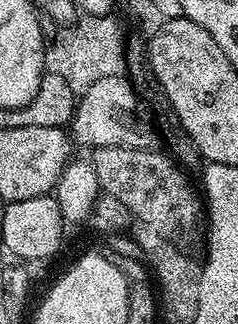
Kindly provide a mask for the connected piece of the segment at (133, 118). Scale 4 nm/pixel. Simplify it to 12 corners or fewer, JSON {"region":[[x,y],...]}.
{"region":[[125,74],[89,84],[68,124],[86,149],[159,146]]}

